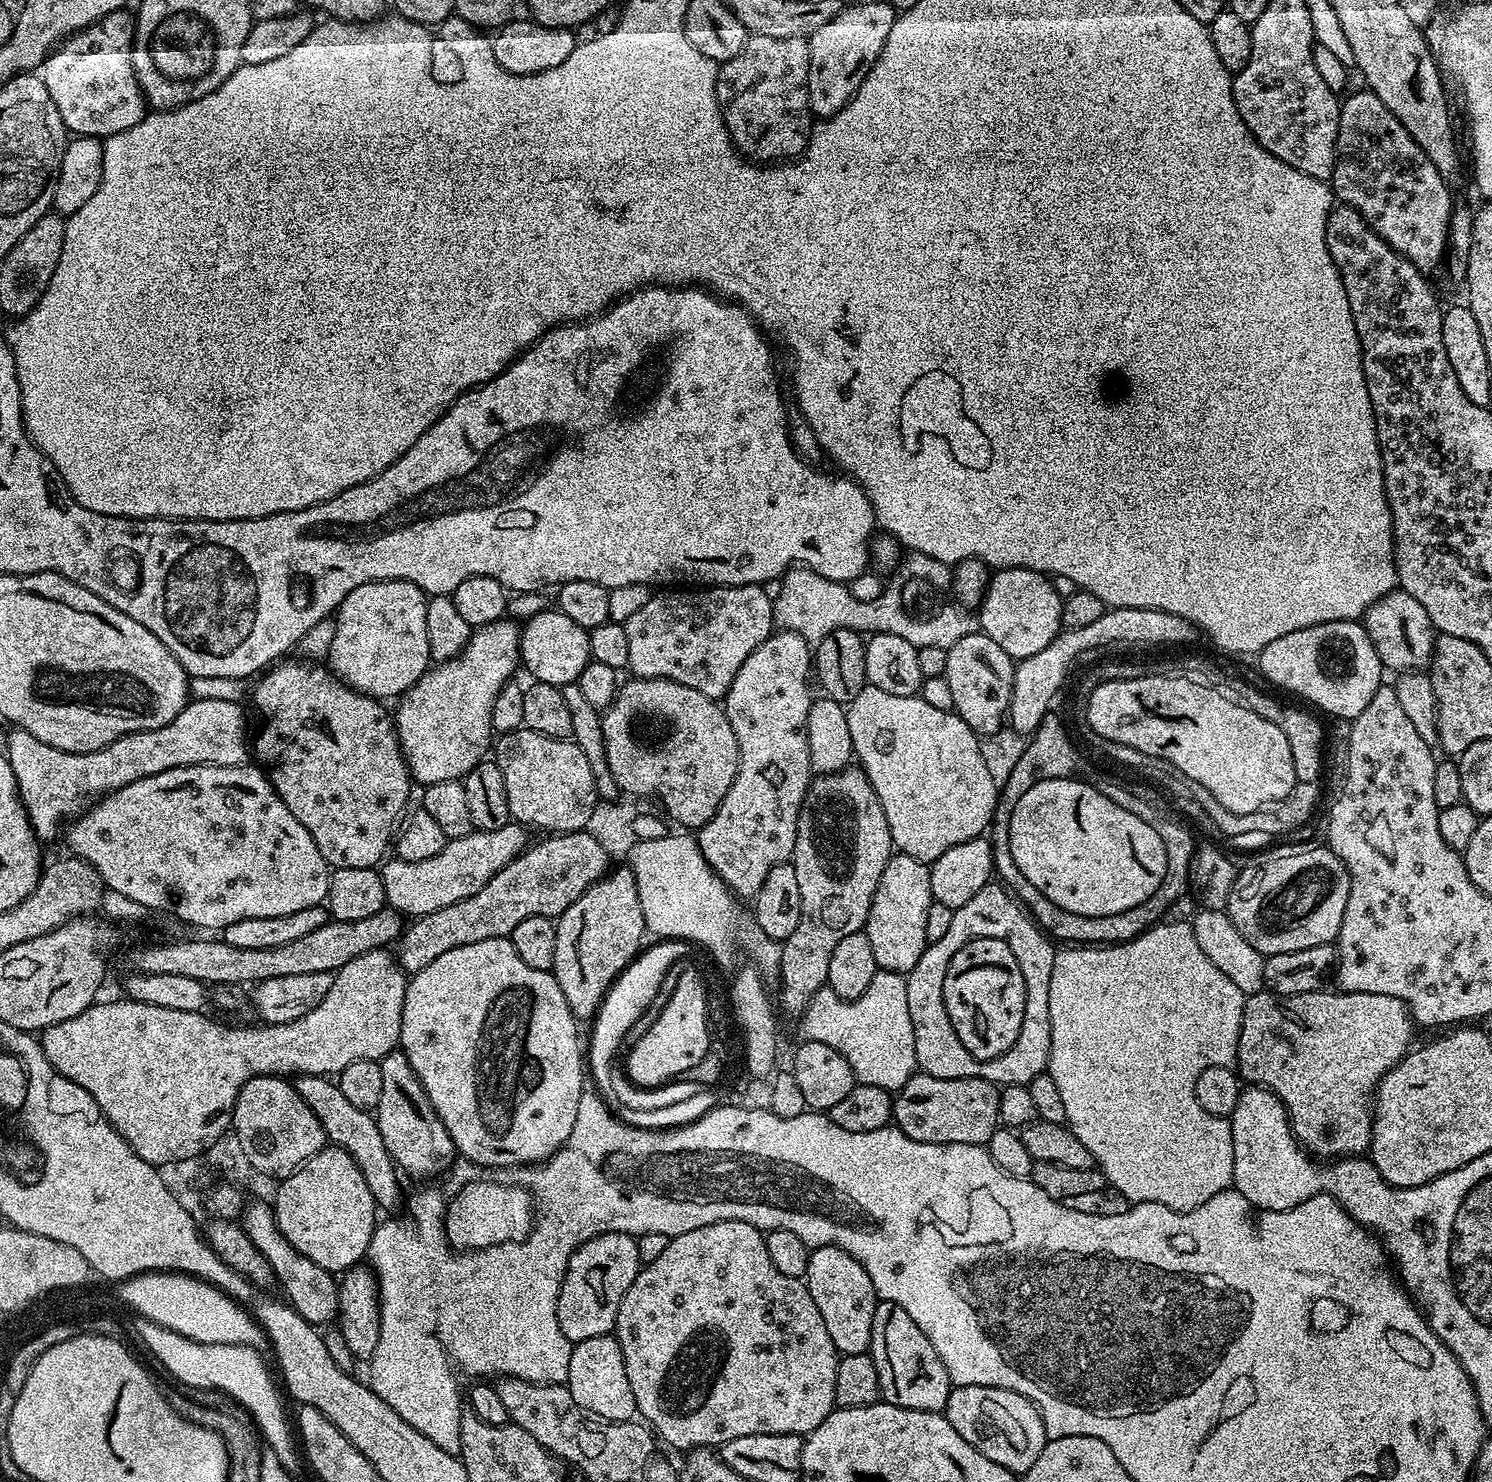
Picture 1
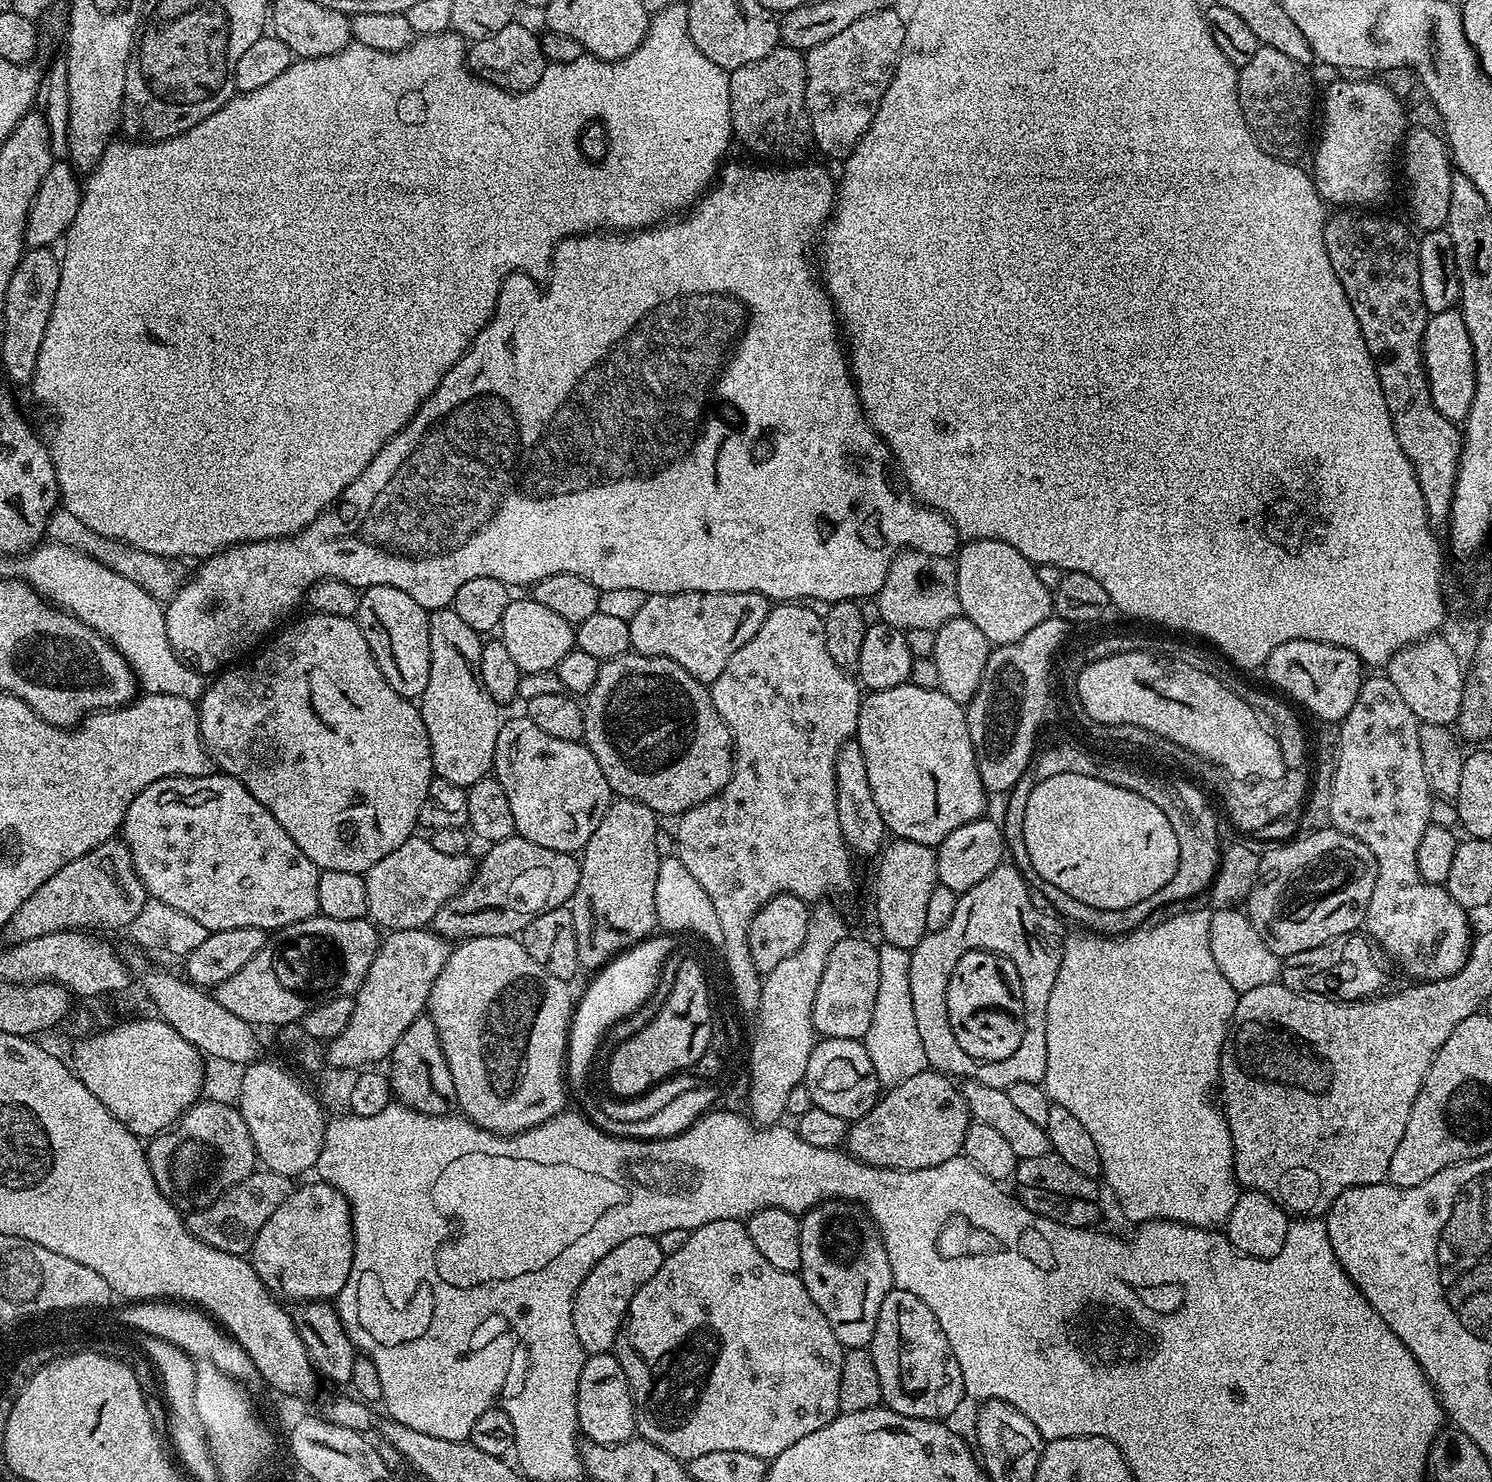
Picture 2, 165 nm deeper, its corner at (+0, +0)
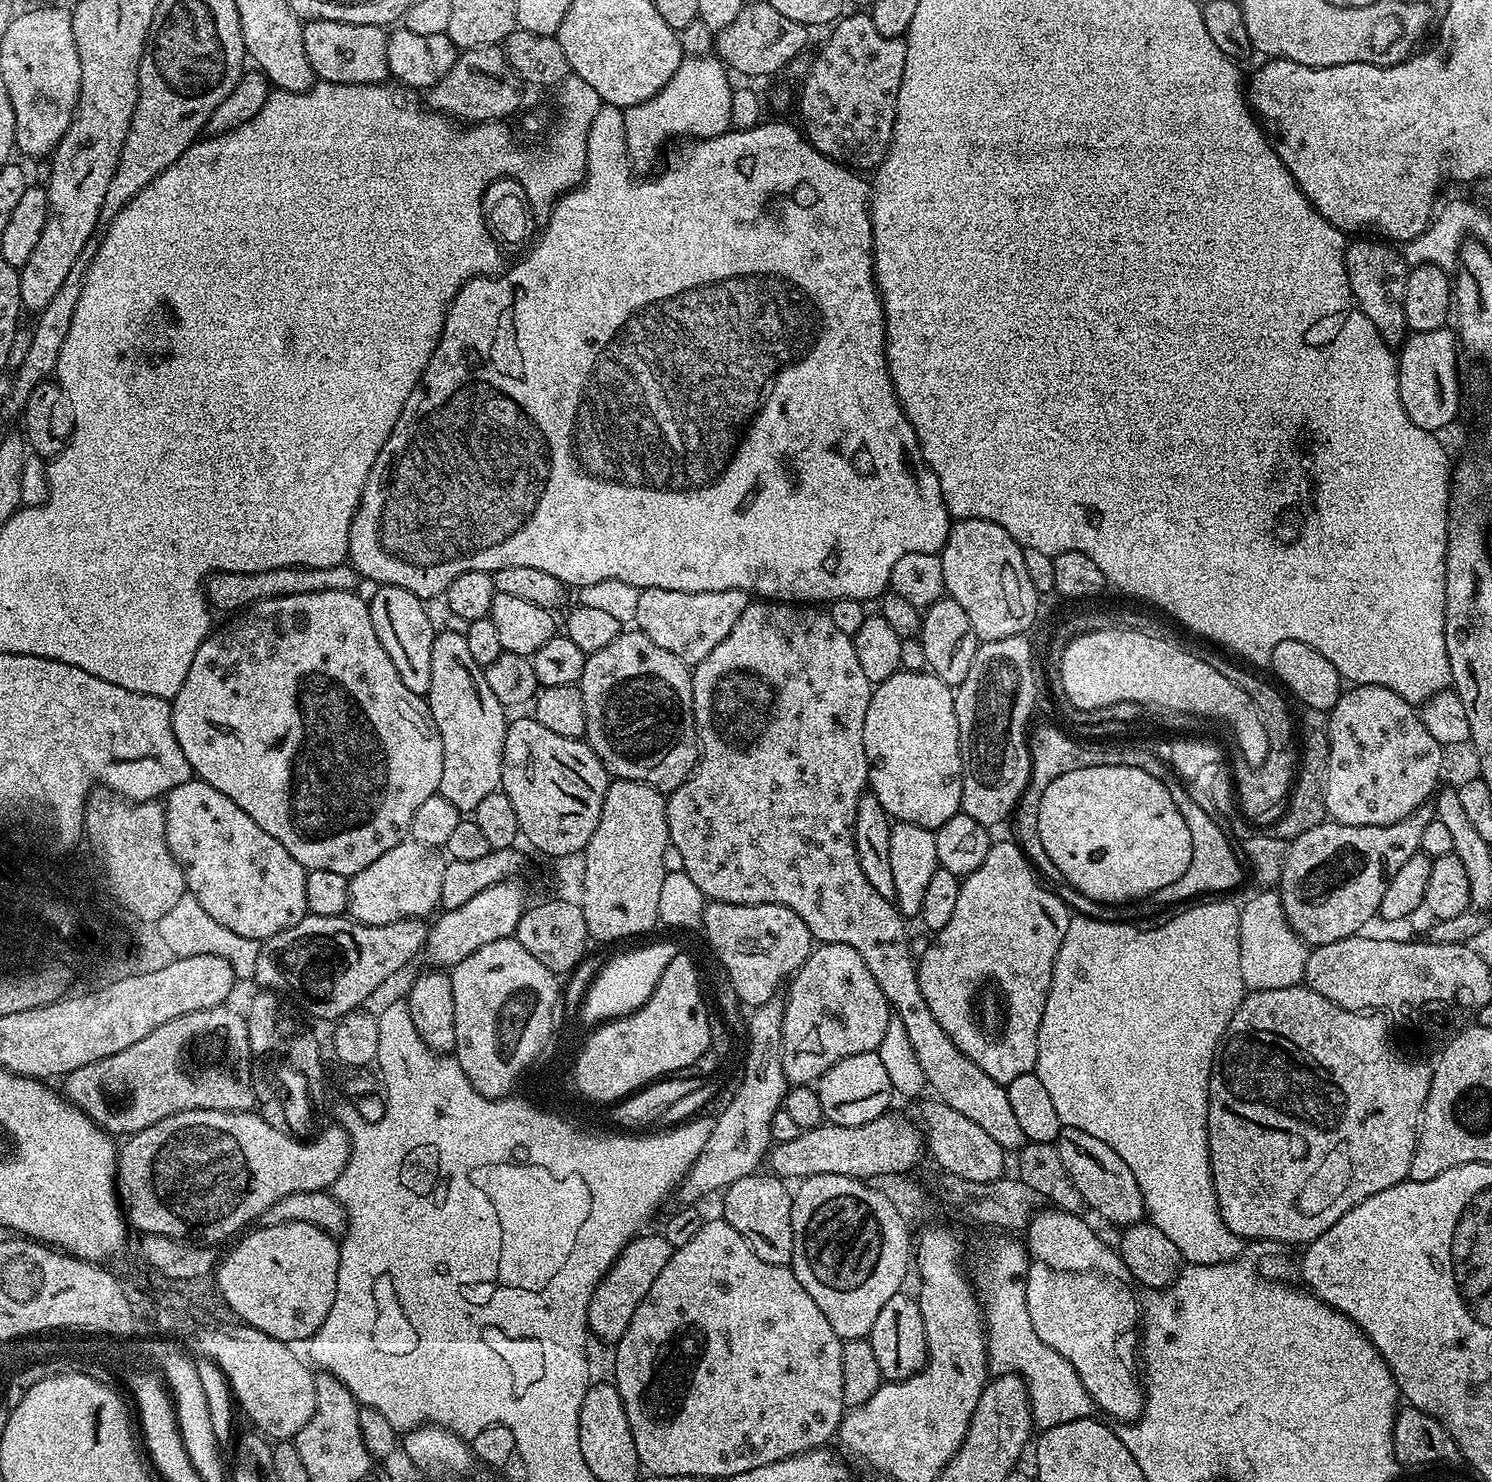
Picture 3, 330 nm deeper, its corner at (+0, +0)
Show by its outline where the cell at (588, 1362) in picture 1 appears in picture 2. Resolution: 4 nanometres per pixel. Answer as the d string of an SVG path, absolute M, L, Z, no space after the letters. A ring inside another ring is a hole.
M612 1352L588 1356L578 1378L576 1395L576 1423L594 1444L621 1444L637 1435L636 1407L632 1401L632 1391L626 1382L626 1374Z

